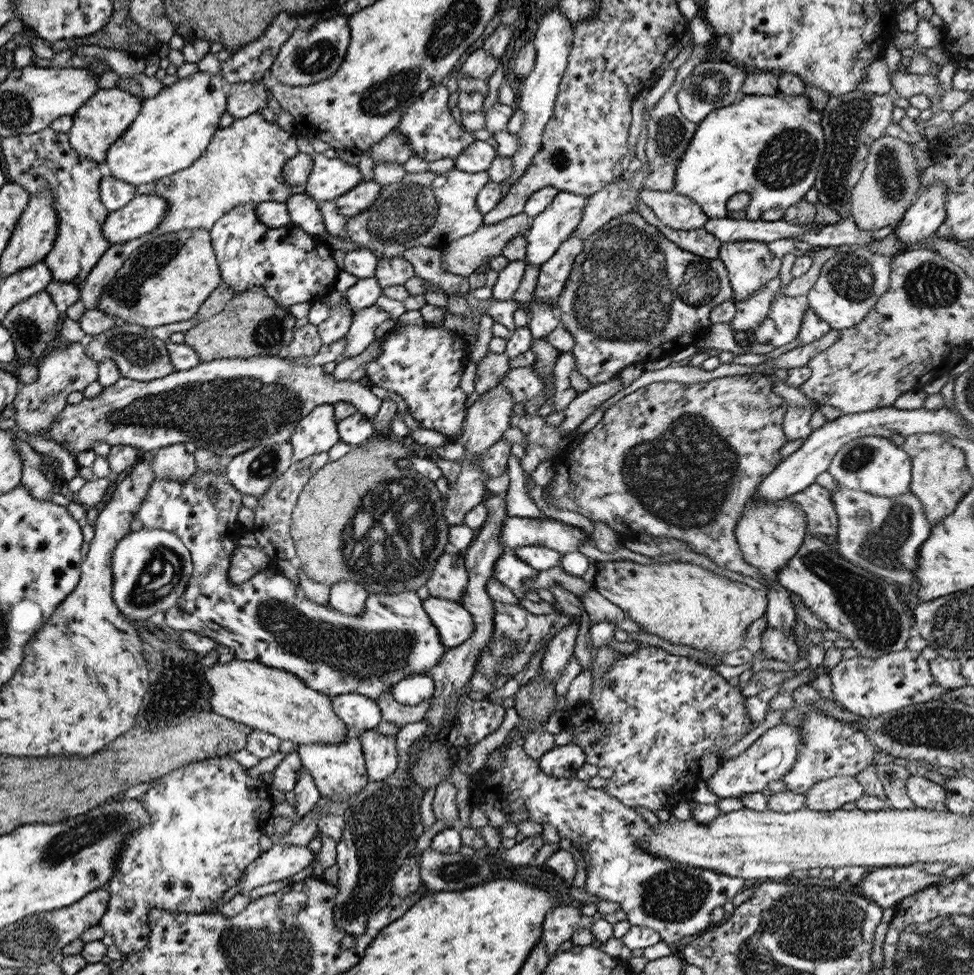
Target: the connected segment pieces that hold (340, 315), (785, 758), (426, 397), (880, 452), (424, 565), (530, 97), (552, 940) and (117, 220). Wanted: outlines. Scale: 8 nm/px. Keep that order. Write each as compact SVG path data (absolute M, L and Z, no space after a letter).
M333 290L321 302L331 309L327 319L317 326L321 341L329 345L346 336L353 316L346 297L340 292Z
M780 721L778 725L766 730L743 754L720 763L717 772L707 781L707 787L720 798L741 798L748 793L760 792L767 788L770 782L782 779L792 766L796 766L797 748L800 745L799 725Z
M443 322L408 327L391 323L389 333L380 341L381 352L367 364L366 375L377 387L398 393L420 427L435 430L445 437L457 436L463 428L469 397L460 386L464 369L470 365L464 336L450 332Z
M866 435L842 445L834 455L828 471L850 490L892 498L910 491L911 468L911 458L902 447L893 444L888 437Z
M376 436L359 447L354 447L342 458L335 461L329 460L307 480L293 510L289 530L295 542L296 561L301 563L310 579L330 584L331 586L338 581L354 581L360 583L369 592L369 596L371 593L396 594L416 591L420 586L424 586L427 583L438 557L449 548L449 524L443 515L444 497L436 489L435 481L416 472L412 467L400 466L403 455L410 455L410 451L404 447L401 440L388 436Z
M556 5L538 22L533 43L536 49L535 65L529 75L523 78L520 102L516 108L525 114L524 126L518 137L520 137L520 149L512 156L512 175L504 182L504 191L512 190L512 186L524 176L526 170L532 166L532 160L536 152L542 148L542 132L545 122L552 116L554 103L557 99L558 87L568 64L569 54L573 41L573 23L562 14Z
M560 905L548 912L543 922L541 939L544 941L549 958L558 954L558 947L566 940L571 940L582 918L581 908L572 905Z
M156 194L136 195L123 208L110 212L103 235L110 243L123 243L152 232L170 210L170 203Z

